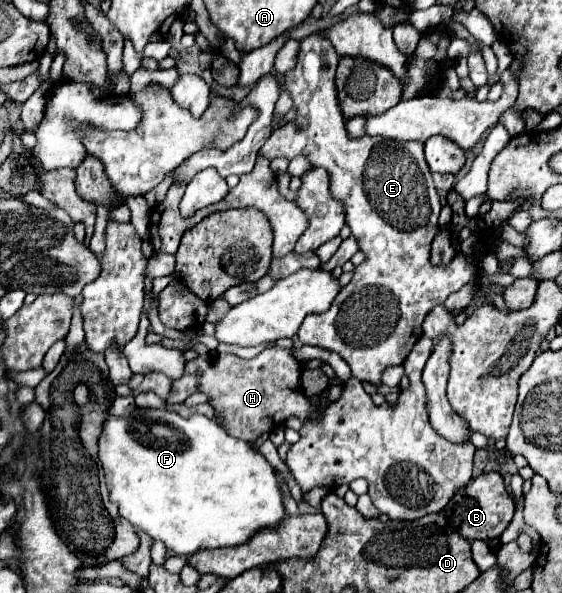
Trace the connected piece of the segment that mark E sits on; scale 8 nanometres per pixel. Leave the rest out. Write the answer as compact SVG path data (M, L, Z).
M314 34L300 40L296 66L284 74L284 90L290 92L294 100L292 108L296 110L296 118L274 130L266 140L266 144L260 148L260 154L266 156L268 160L274 158L292 160L294 156L306 156L314 168L326 168L332 180L330 194L332 198L340 198L338 202L344 204L346 224L350 226L352 236L358 240L360 250L366 254L366 260L360 266L356 266L350 284L340 290L340 294L334 298L332 306L326 312L310 314L302 322L298 330L298 338L304 344L338 352L348 362L352 376L356 376L362 382L380 386L384 370L390 366L400 366L410 354L414 342L418 342L418 338L422 336L424 316L436 304L444 304L444 300L452 292L458 292L466 282L470 282L470 278L478 270L478 264L474 256L464 256L464 254L458 254L454 262L450 262L448 266L430 264L430 242L436 236L436 226L438 226L436 222L442 204L434 188L428 164L424 160L424 144L368 135L359 139L350 138L344 124L344 116L338 110L338 98L334 86L336 66L338 66L338 54L326 38Z

